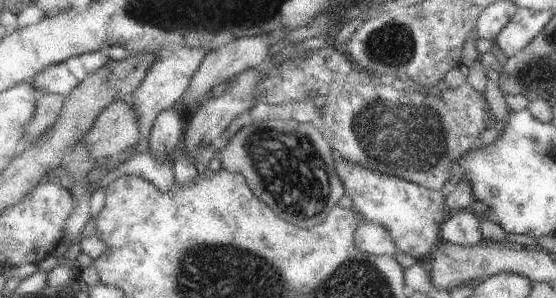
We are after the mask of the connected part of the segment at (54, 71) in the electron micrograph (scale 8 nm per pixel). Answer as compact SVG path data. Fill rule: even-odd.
M64 62L48 66L36 78L32 78L32 86L44 94L60 94L66 96L70 90L78 86L78 78L66 68Z

